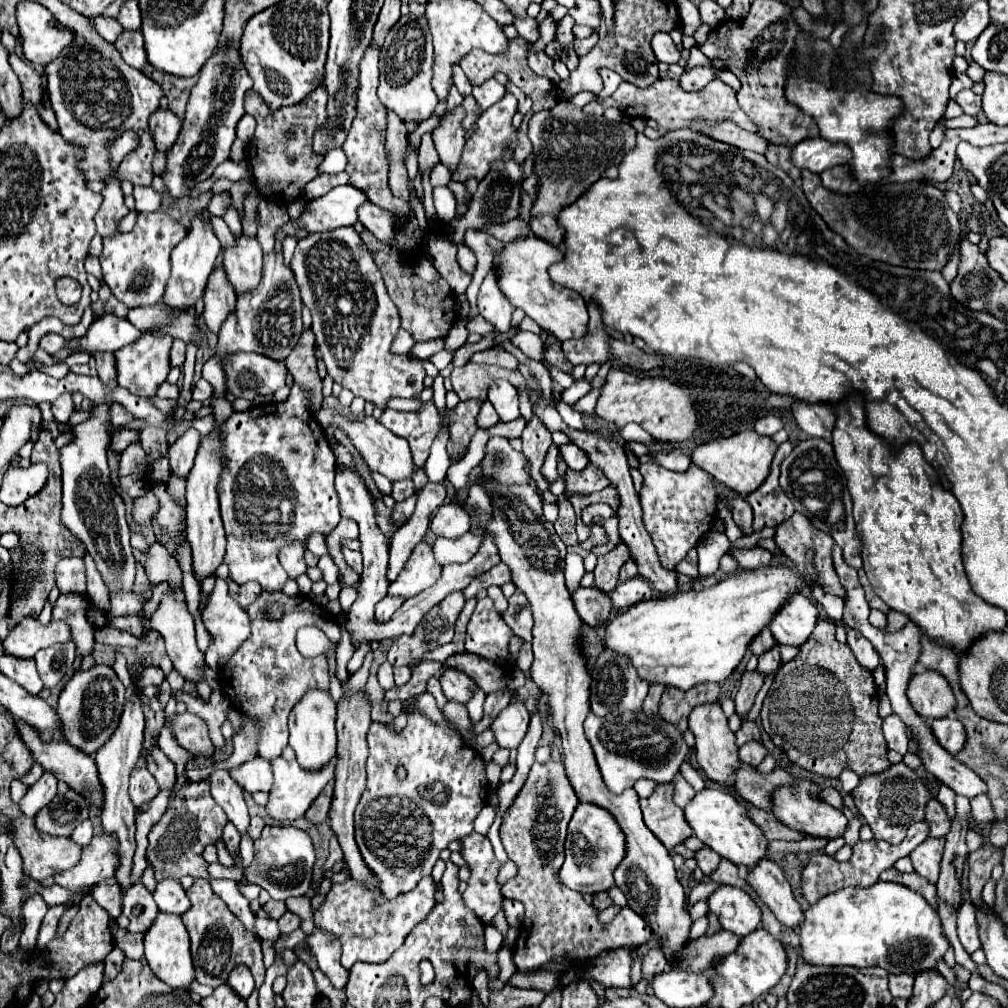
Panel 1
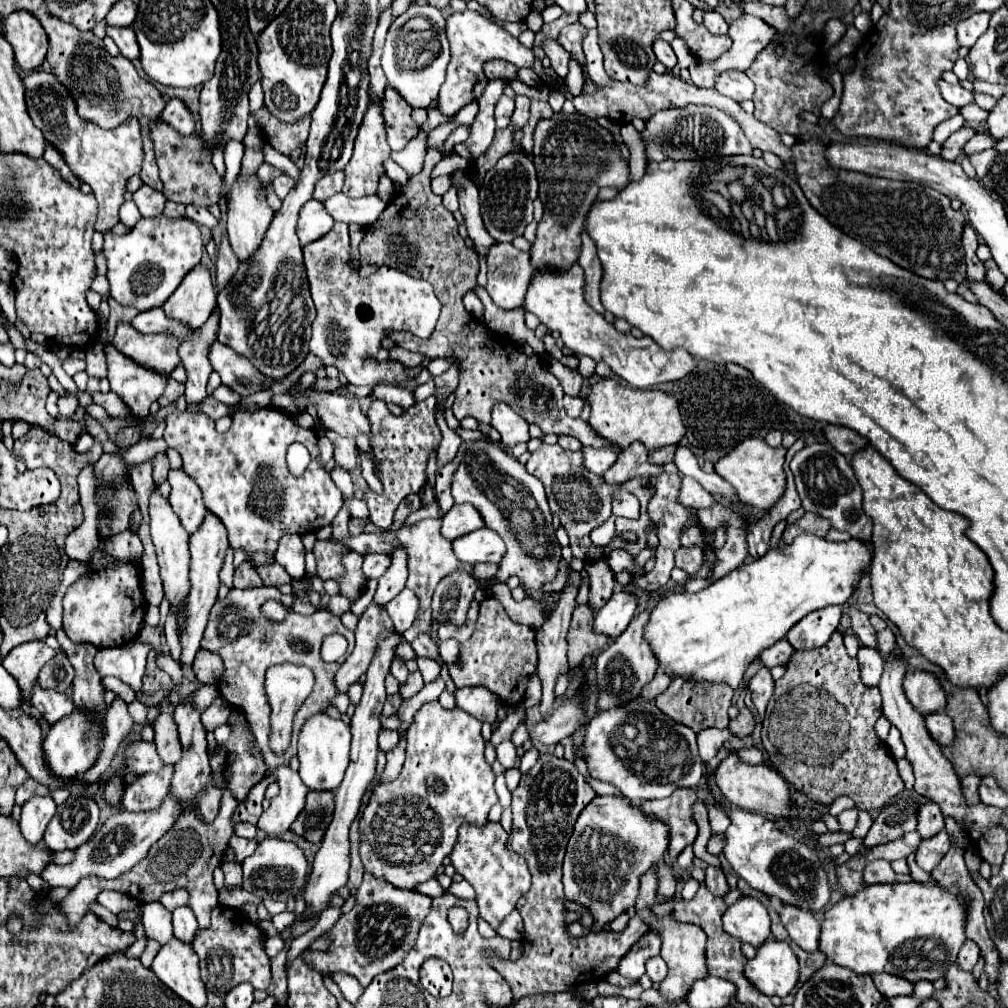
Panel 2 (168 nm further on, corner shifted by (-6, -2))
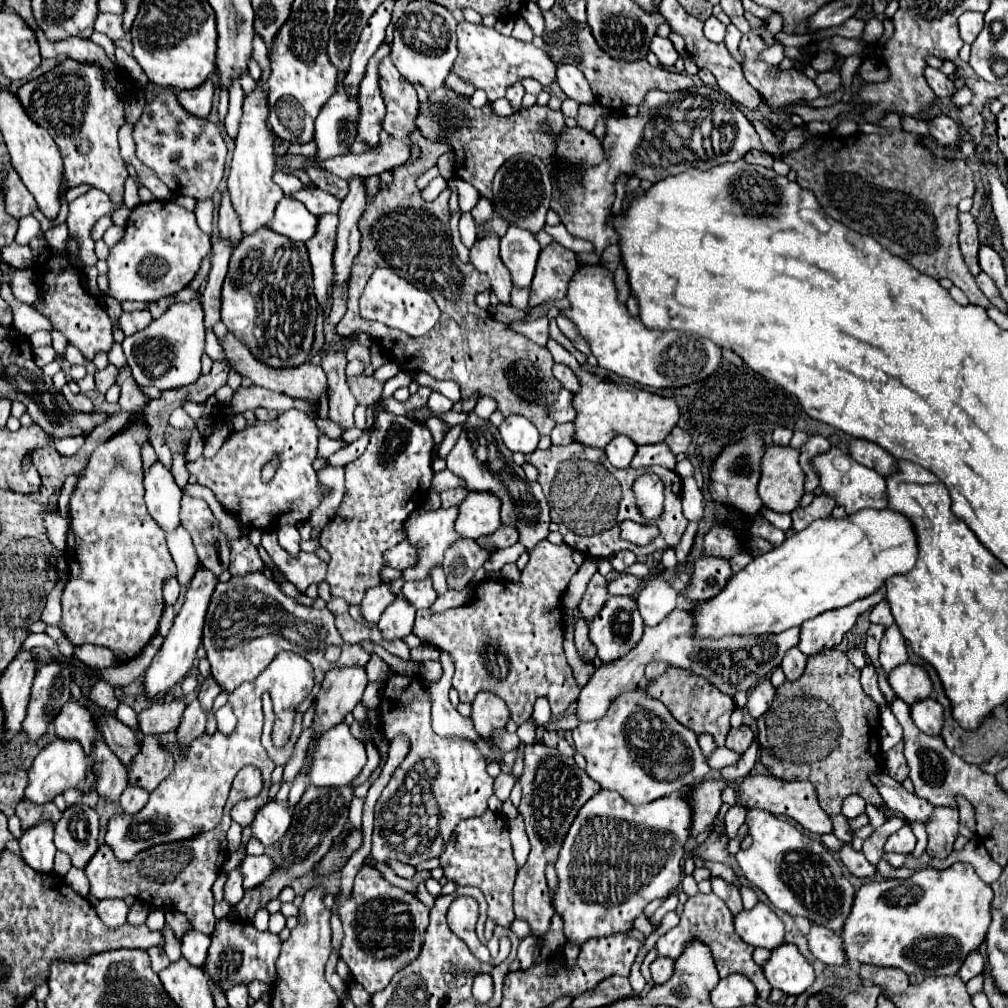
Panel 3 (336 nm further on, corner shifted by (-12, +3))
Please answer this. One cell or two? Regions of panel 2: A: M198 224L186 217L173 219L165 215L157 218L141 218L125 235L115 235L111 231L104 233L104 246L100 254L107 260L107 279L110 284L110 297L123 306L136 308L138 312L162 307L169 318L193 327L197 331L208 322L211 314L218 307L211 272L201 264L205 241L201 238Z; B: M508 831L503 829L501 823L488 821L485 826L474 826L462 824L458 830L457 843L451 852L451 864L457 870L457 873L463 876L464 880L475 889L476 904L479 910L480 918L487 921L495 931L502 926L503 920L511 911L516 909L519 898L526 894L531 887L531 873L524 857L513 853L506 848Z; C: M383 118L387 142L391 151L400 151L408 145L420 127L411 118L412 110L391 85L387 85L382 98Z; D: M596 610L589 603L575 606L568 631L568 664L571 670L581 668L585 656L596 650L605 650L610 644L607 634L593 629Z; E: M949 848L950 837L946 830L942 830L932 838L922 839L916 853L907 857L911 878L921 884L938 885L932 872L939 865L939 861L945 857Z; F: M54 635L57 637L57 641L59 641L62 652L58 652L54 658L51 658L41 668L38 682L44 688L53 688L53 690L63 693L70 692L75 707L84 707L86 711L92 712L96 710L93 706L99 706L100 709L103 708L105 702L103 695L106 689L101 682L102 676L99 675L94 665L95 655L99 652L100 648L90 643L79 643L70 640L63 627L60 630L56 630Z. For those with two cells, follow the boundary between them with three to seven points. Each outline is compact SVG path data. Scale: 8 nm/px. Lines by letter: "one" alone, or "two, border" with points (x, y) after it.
A: two, border (200, 263), (194, 265), (183, 276), (176, 288), (163, 302), (163, 307)
B: one
C: one
D: one
E: two, border (916, 853), (916, 862), (927, 872), (931, 873)
F: two, border (62, 652), (68, 657), (73, 668), (70, 692)

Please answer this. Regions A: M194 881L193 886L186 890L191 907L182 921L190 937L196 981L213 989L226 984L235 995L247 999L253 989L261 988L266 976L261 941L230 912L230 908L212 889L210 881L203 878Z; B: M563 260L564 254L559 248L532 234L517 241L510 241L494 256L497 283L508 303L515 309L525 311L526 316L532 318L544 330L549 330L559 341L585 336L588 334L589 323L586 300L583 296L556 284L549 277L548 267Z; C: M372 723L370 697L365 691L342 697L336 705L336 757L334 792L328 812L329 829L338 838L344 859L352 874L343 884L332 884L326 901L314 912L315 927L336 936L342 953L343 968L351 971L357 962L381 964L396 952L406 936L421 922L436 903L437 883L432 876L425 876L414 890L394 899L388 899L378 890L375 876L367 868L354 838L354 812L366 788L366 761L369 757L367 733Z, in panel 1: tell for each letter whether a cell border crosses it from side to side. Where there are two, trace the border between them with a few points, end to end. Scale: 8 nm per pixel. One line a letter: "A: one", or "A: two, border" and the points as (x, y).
A: two, border (228, 984), (228, 974), (236, 966), (243, 964), (250, 972), (255, 988)
B: one
C: two, border (351, 877), (362, 880), (369, 886), (377, 889)

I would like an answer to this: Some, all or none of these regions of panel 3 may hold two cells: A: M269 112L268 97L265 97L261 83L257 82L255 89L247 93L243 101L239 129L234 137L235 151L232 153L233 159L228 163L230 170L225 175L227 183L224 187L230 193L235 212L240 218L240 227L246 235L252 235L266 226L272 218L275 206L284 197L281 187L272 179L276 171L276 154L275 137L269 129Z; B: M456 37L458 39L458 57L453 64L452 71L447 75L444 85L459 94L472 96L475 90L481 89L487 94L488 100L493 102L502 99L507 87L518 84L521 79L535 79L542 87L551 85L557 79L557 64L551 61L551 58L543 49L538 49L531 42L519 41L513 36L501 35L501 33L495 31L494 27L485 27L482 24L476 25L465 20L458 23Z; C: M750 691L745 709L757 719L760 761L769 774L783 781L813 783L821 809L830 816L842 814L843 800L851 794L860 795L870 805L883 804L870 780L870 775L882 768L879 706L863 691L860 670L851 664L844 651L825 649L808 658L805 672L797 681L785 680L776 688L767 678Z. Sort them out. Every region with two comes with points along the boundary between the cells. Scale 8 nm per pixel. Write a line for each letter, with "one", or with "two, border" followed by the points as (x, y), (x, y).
A: one
B: two, border (452, 71), (463, 79), (469, 80), (475, 89)
C: two, border (776, 688), (768, 709), (756, 718)

